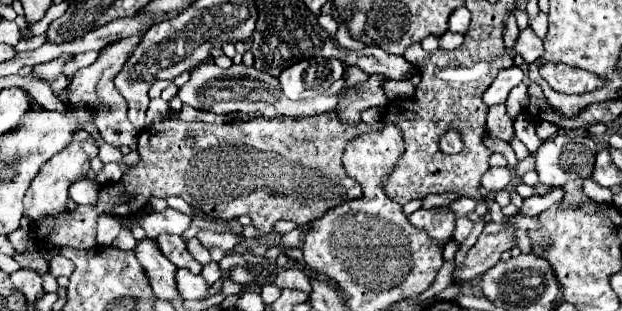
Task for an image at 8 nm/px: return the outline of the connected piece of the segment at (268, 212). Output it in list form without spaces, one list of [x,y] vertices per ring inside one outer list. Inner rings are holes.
[[[337,110],[311,116],[311,118],[253,118],[249,122],[225,122],[219,126],[209,126],[203,122],[181,122],[181,120],[165,120],[159,126],[149,126],[139,136],[139,156],[141,162],[137,166],[131,166],[129,174],[123,176],[117,184],[103,186],[99,192],[99,202],[95,208],[91,206],[79,206],[75,212],[65,212],[55,218],[39,220],[37,224],[53,224],[53,234],[47,238],[49,244],[55,244],[59,248],[71,246],[77,250],[93,248],[95,242],[95,224],[97,216],[101,212],[117,214],[117,216],[129,216],[139,212],[153,196],[167,198],[167,196],[179,196],[183,198],[193,210],[213,216],[219,220],[231,220],[241,214],[251,216],[253,226],[259,230],[259,238],[265,238],[269,232],[273,232],[273,226],[277,220],[291,220],[299,226],[311,224],[313,220],[319,220],[327,210],[335,208],[337,204],[343,204],[347,200],[361,198],[361,186],[349,178],[343,170],[341,156],[343,146],[351,138],[349,130],[343,130],[339,126]],[[193,138],[193,144],[187,144],[185,140]]]

